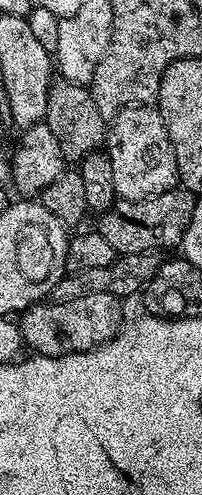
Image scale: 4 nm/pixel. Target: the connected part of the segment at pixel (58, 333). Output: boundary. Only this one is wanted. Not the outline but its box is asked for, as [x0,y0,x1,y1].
[17,293,121,357]

